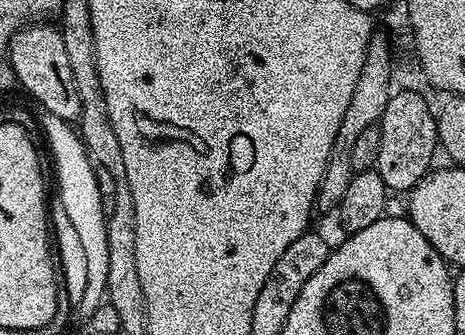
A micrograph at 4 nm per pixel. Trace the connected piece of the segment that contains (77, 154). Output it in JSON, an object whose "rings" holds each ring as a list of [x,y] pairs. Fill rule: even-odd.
{"rings":[[[43,113],[40,118],[42,134],[46,137],[46,146],[50,149],[50,158],[54,161],[54,174],[58,177],[58,202],[62,205],[62,214],[78,241],[78,250],[82,253],[82,274],[86,283],[82,286],[82,299],[78,302],[78,310],[83,319],[90,319],[98,305],[107,297],[108,284],[108,228],[106,227],[108,212],[102,207],[100,188],[96,184],[96,167],[86,155],[77,129],[60,116]]]}

